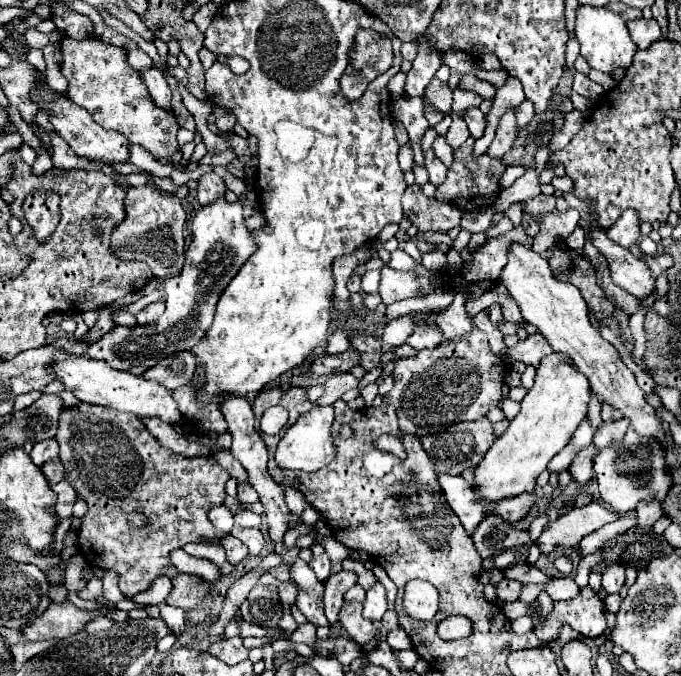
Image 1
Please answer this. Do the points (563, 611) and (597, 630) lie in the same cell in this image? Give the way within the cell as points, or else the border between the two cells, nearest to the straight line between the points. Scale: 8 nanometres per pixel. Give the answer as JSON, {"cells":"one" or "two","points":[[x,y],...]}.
{"cells":"one","points":[[579,610]]}

